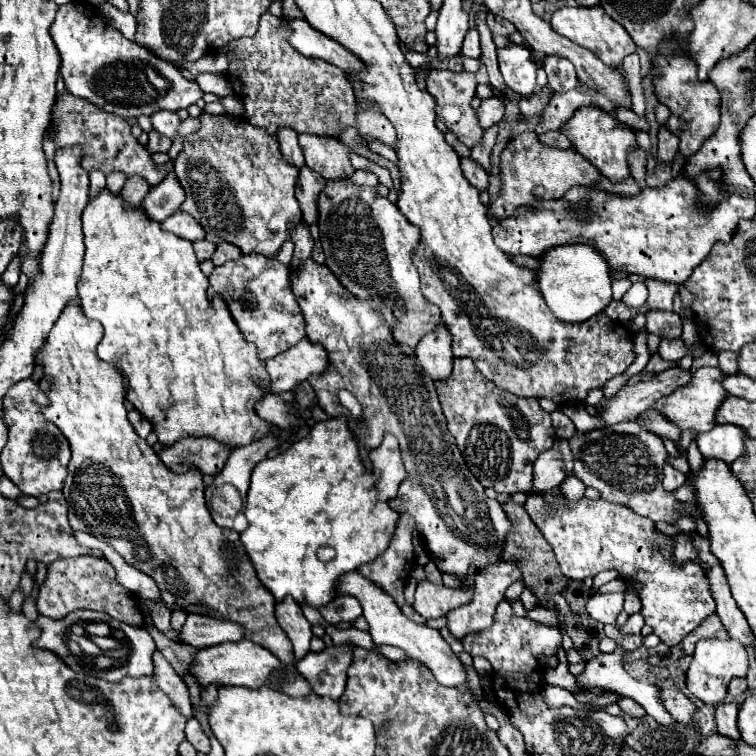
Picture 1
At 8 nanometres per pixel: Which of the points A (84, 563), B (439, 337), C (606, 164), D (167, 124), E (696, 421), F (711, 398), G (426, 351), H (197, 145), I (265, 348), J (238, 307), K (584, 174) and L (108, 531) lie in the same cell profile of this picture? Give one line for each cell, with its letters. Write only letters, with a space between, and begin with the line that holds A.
A
B G
C
D
E F
H
I J
K
L

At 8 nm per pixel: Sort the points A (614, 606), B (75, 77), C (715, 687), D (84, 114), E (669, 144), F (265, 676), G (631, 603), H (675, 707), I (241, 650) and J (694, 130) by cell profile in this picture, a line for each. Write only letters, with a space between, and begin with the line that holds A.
A
B
C
D
E
F I
G
H
J

